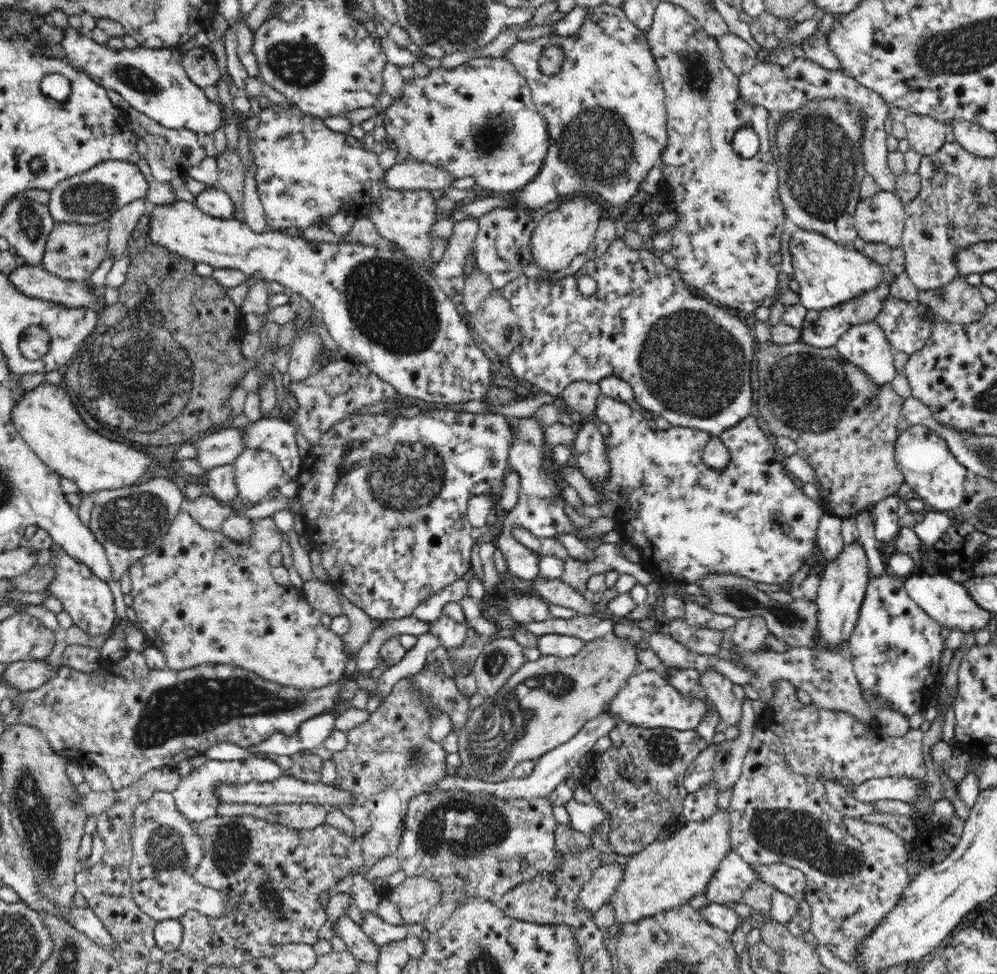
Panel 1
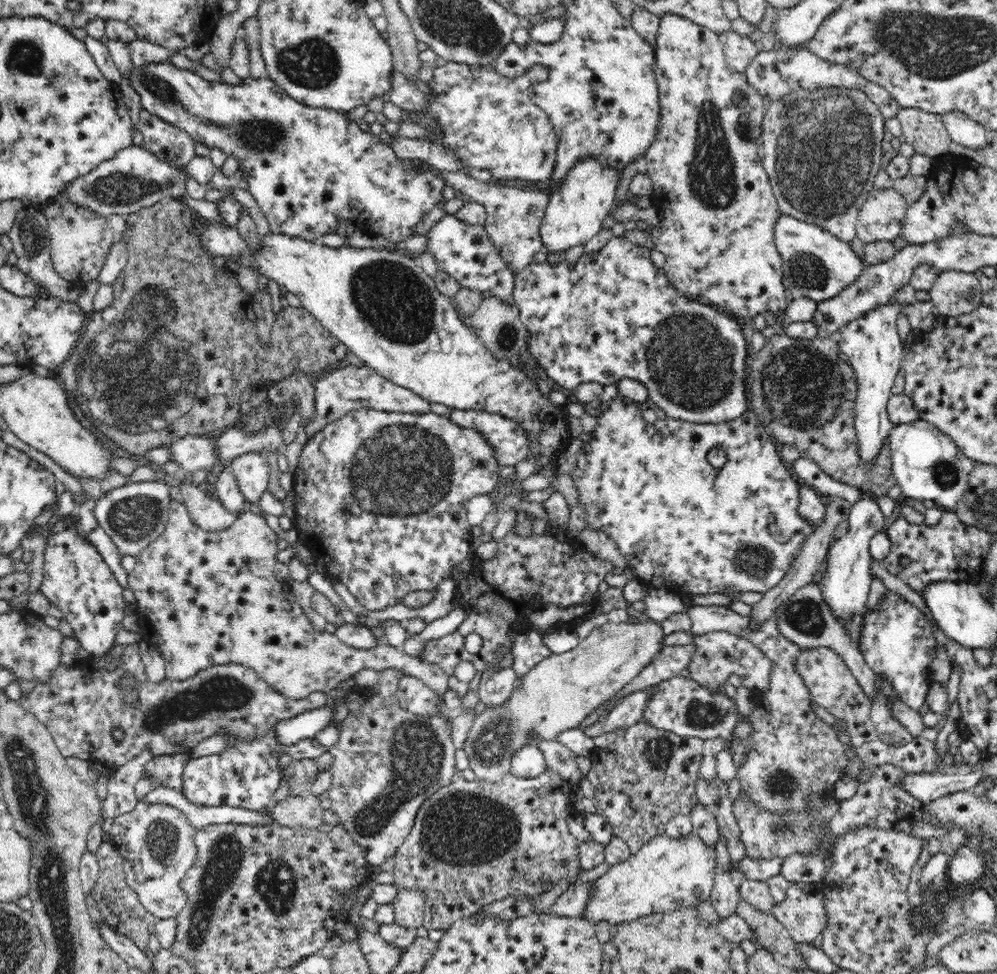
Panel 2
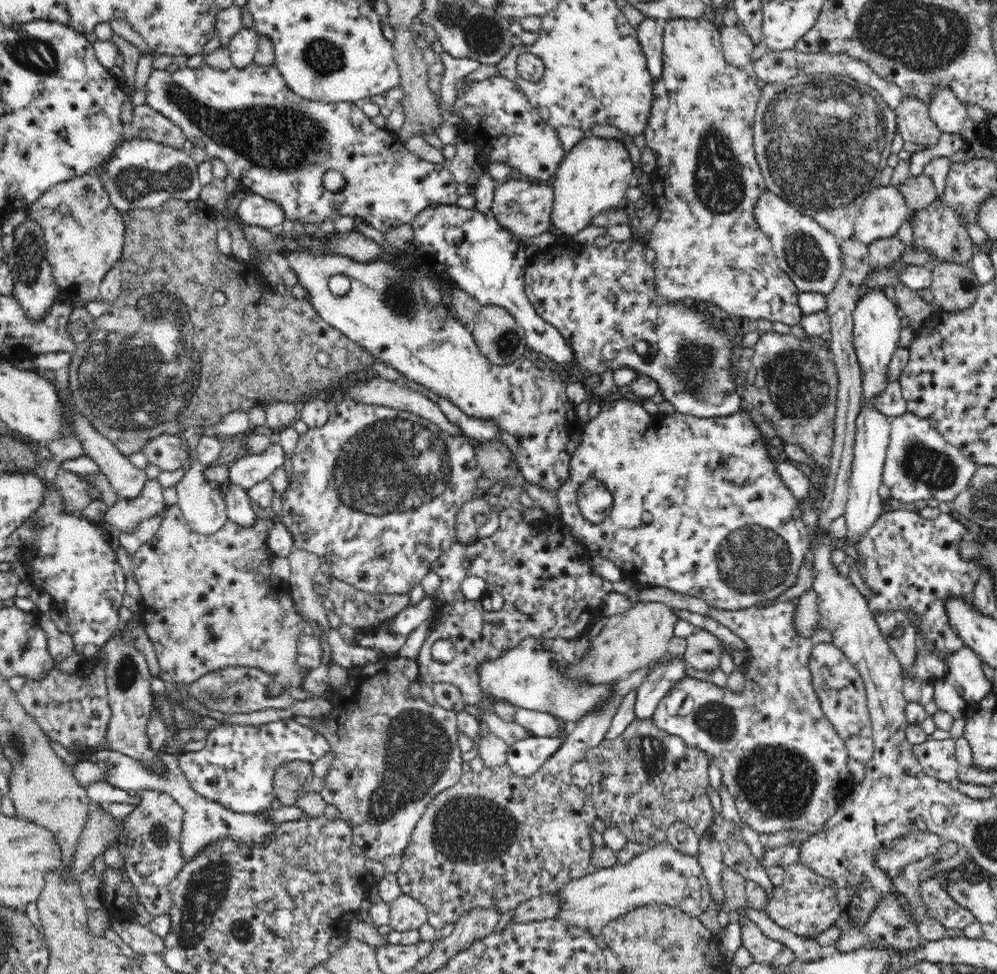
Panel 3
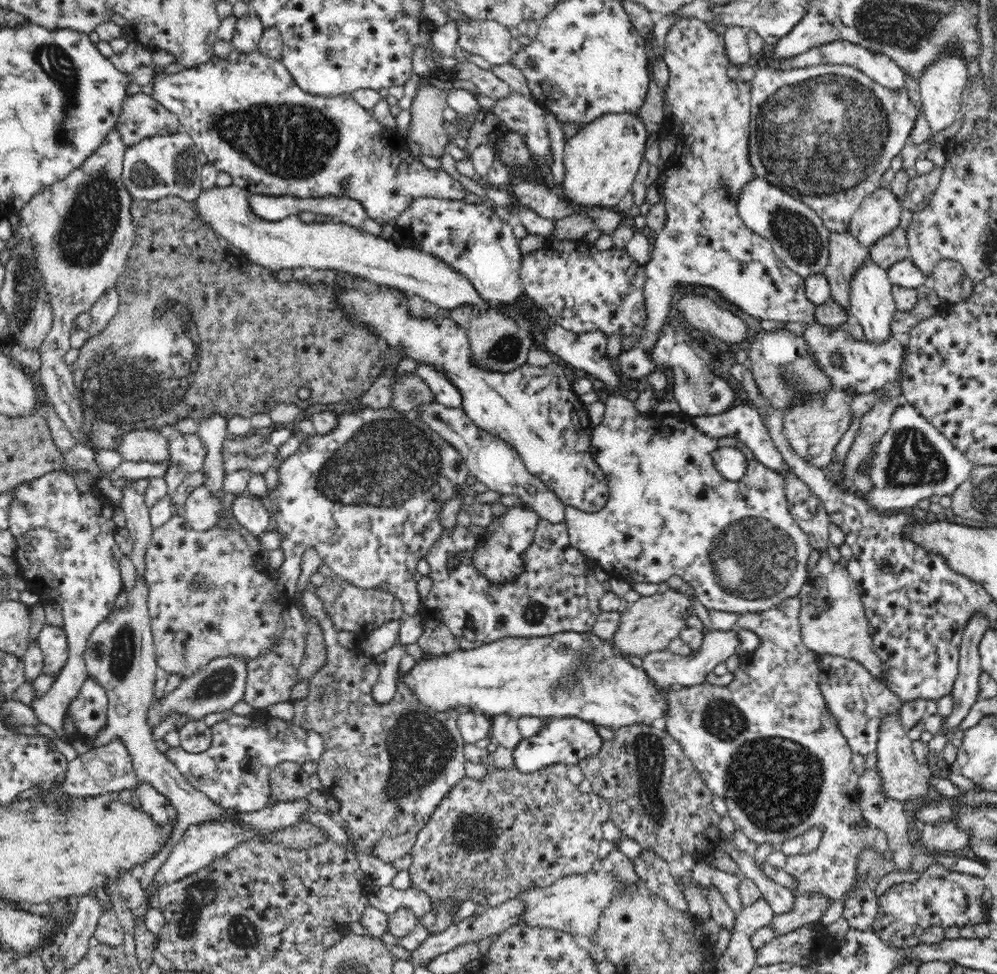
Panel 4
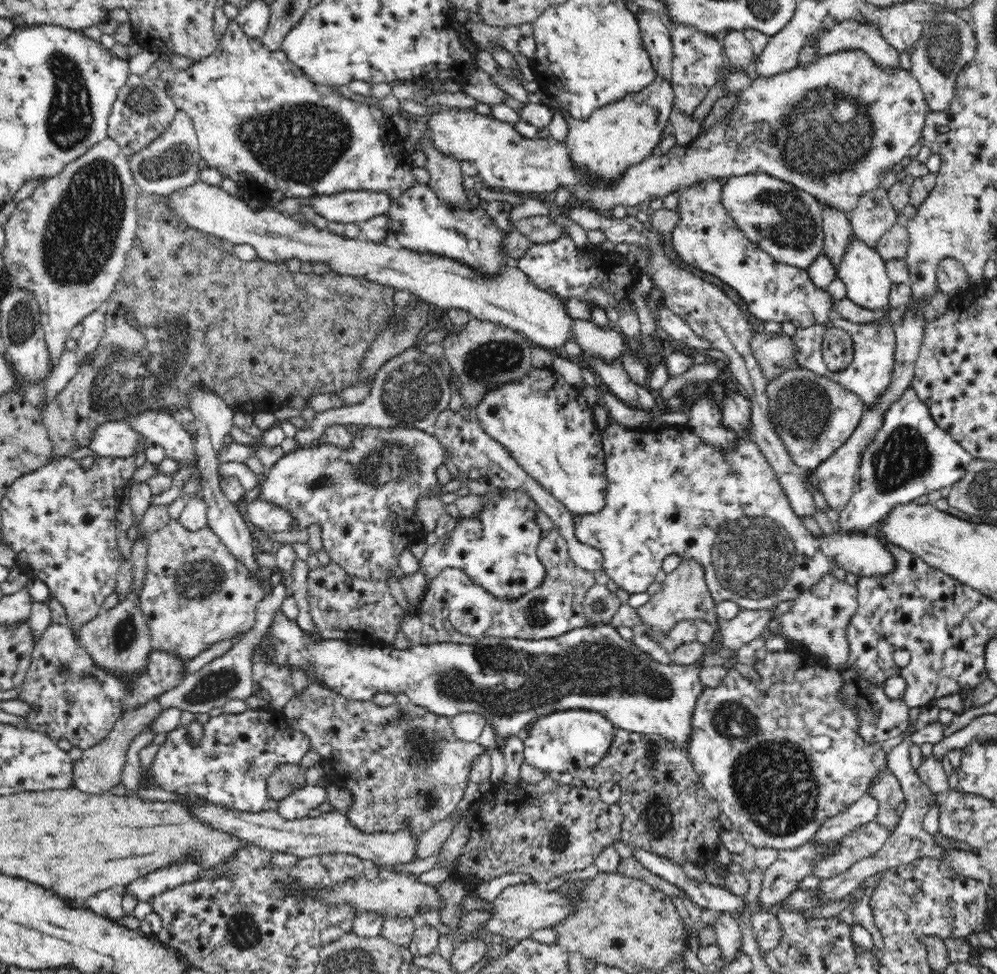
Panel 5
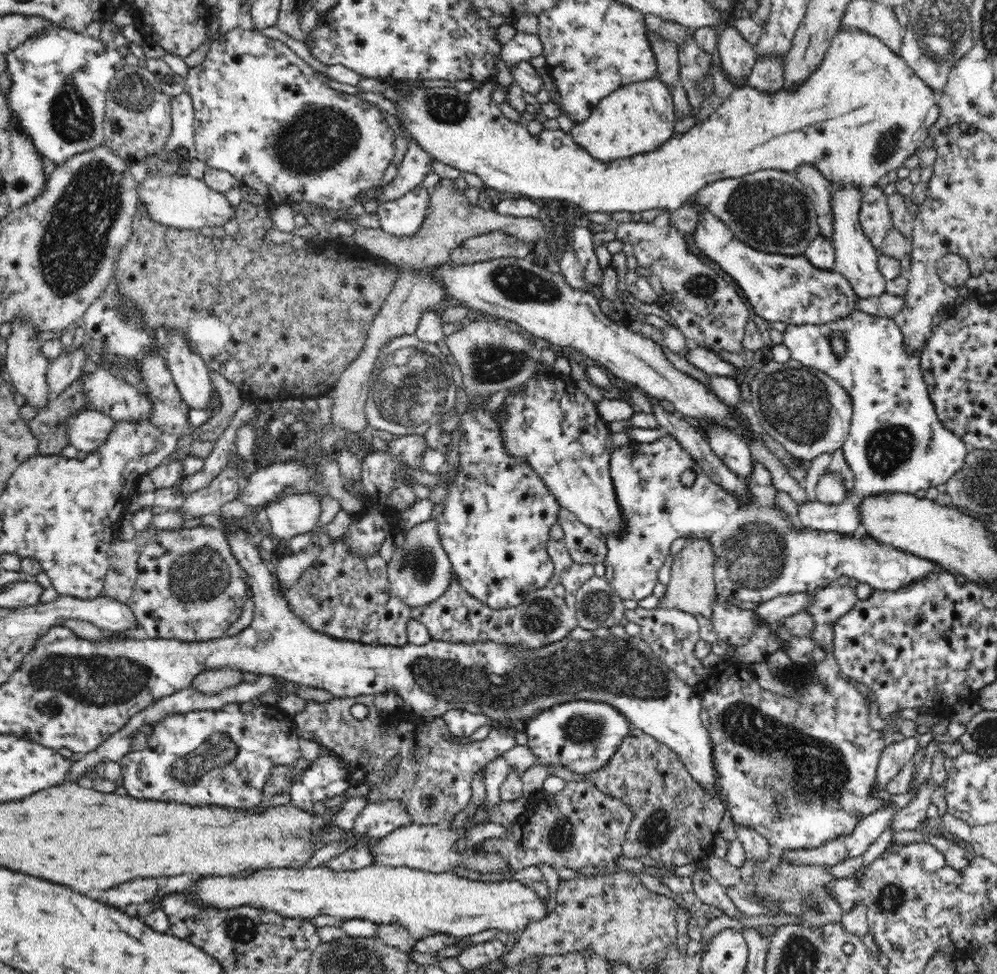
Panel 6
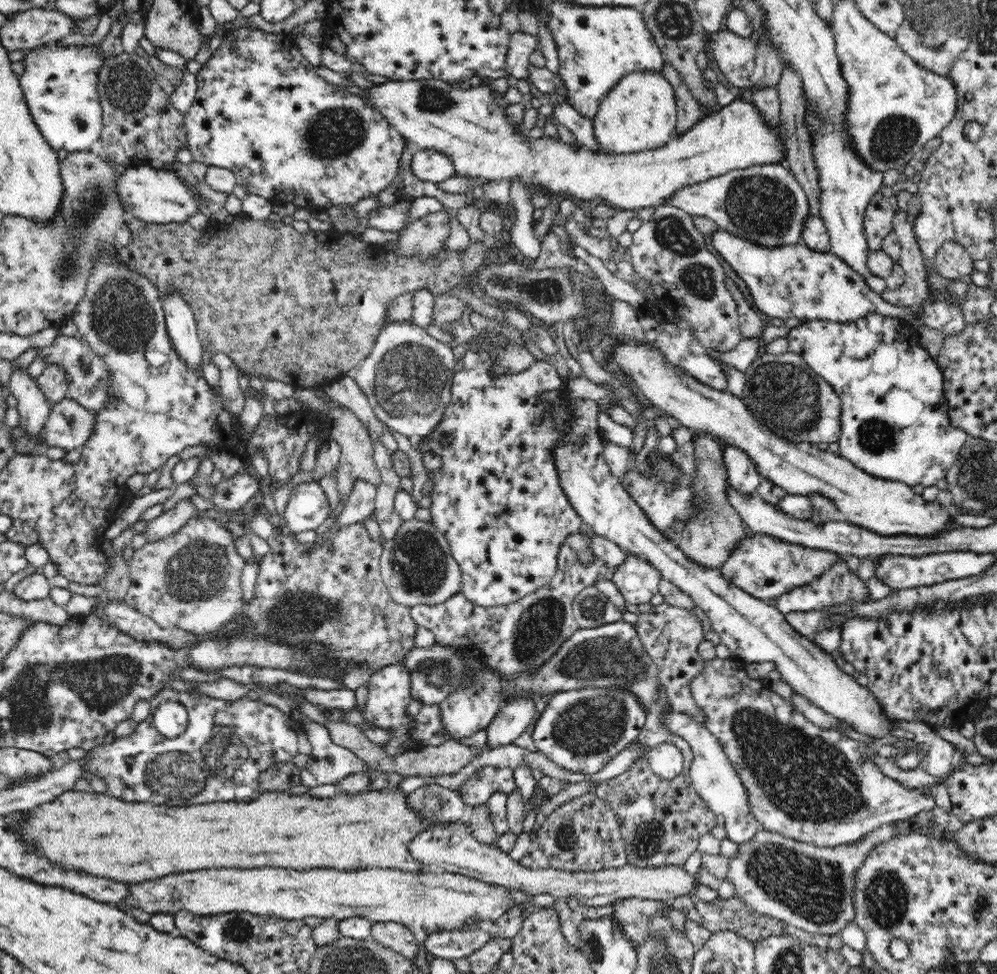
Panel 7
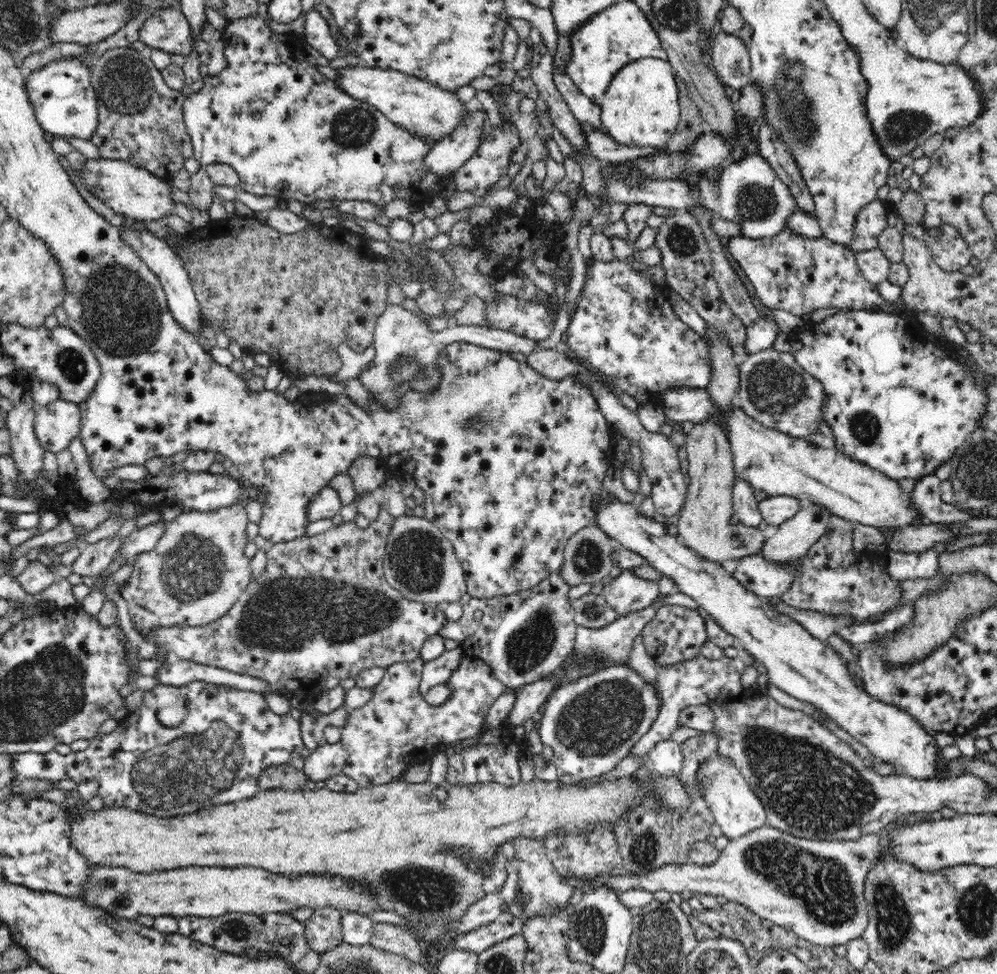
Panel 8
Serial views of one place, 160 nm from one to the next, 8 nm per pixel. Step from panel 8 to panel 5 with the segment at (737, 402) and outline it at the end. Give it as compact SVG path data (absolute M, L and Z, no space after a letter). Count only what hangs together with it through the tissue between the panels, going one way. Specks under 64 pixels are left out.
M804 367L788 369L784 374L778 375L779 377L769 382L766 387L769 398L769 416L791 459L800 468L815 471L820 463L829 459L852 436L867 406L857 394L840 383Z

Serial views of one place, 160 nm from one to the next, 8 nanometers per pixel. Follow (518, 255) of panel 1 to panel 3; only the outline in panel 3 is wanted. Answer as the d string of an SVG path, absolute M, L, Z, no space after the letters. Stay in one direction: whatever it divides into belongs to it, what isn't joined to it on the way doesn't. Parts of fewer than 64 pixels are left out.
M511 176L507 182L494 187L490 201L490 210L493 212L496 221L504 230L508 230L523 247L532 244L530 241L543 233L550 233L550 216L553 208L553 190L548 186L533 184L529 180L520 180Z

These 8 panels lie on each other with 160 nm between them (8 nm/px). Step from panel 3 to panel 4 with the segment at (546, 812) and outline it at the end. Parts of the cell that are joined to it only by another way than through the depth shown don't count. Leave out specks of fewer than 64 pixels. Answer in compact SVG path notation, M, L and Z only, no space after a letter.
M490 762L491 769L487 769L485 765L482 772L485 776L481 779L472 779L464 777L457 782L444 796L440 805L433 811L428 823L424 824L416 842L412 846L410 855L410 866L408 875L410 875L410 889L418 889L422 893L426 893L430 899L430 910L435 912L436 922L433 926L433 932L442 932L445 928L452 925L452 914L458 910L458 907L467 900L476 903L478 908L495 907L508 899L519 898L519 896L528 889L546 889L554 882L570 875L586 874L593 871L592 863L596 862L600 857L598 855L598 845L602 840L602 822L609 819L609 803L604 801L602 797L598 797L596 793L581 793L566 776L568 766L563 762L546 766L543 769L531 772L520 772L515 766L510 768L498 768L493 762Z

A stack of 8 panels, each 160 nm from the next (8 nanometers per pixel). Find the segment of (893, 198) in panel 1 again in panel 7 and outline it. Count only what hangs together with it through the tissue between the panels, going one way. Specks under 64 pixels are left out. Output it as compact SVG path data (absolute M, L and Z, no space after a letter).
M878 192L867 206L863 228L870 251L880 251L882 241L893 232L895 211L889 200Z

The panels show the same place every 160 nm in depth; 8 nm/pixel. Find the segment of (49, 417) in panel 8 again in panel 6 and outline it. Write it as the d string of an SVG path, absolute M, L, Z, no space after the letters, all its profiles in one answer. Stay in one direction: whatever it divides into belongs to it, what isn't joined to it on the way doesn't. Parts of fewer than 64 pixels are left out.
M96 409L82 411L69 420L69 444L82 452L94 452L108 438L116 422Z

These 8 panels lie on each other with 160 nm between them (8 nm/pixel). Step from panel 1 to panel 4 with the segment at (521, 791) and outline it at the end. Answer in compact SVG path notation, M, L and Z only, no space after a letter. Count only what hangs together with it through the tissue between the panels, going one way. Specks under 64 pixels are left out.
M734 629L728 631L716 630L705 632L702 646L696 652L689 655L679 655L664 649L661 651L648 653L642 659L642 669L649 677L649 680L655 685L655 690L661 694L668 693L677 686L690 687L700 685L705 682L707 675L713 672L717 664L725 662L729 656L735 653L738 645L738 637L734 633Z

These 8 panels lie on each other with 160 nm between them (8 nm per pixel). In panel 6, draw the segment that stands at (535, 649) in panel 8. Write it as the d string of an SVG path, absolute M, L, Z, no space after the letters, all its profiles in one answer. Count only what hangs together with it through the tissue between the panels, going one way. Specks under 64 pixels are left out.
M550 539L546 544L548 558L552 559L554 574L549 583L526 597L522 604L507 609L490 608L485 602L478 600L476 607L466 607L464 600L468 591L459 583L454 572L450 574L450 584L442 596L432 600L430 604L412 607L411 618L419 620L430 633L431 640L451 643L476 642L493 640L515 648L540 648L558 642L568 636L576 627L577 606L575 605L577 590L594 576L594 565L582 565L574 562L564 539Z

